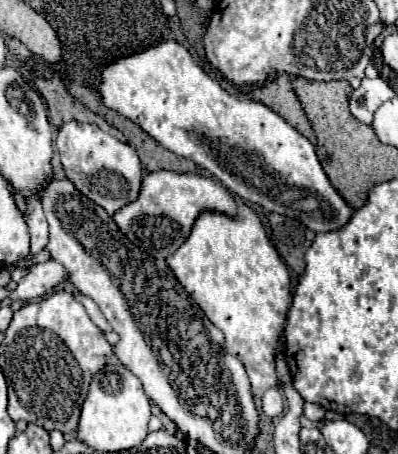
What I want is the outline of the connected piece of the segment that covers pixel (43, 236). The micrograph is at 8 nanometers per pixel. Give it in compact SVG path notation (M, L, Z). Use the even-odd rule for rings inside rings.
M32 199L26 213L24 213L24 217L26 217L26 223L30 227L32 253L40 253L48 243L48 223L46 223L42 205L36 199Z

